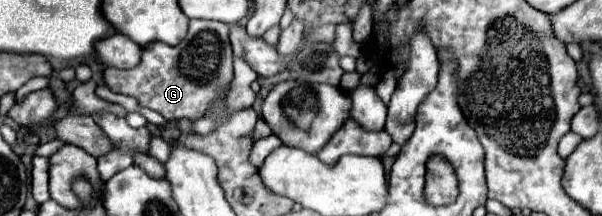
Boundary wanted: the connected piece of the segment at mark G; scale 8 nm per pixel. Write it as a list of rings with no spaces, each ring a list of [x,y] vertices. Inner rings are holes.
[[[191,19],[189,31],[181,45],[167,43],[147,43],[141,53],[141,61],[137,67],[121,71],[121,69],[105,69],[103,83],[115,91],[137,99],[139,107],[153,109],[161,113],[167,121],[177,119],[201,119],[217,93],[229,85],[233,79],[233,51],[229,43],[229,25],[221,21],[203,21]]]

